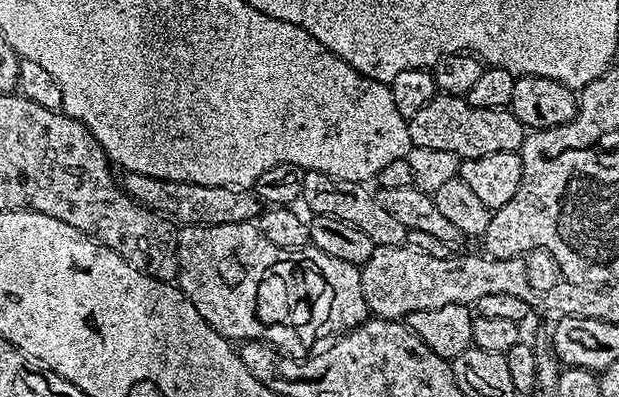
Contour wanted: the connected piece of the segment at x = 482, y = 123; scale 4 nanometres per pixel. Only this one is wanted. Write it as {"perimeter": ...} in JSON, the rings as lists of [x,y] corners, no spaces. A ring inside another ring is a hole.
{"perimeter":[[[436,95],[407,121],[407,135],[412,146],[442,149],[462,159],[477,159],[496,152],[518,153],[527,135],[515,114],[506,110],[475,109],[462,95]]]}

